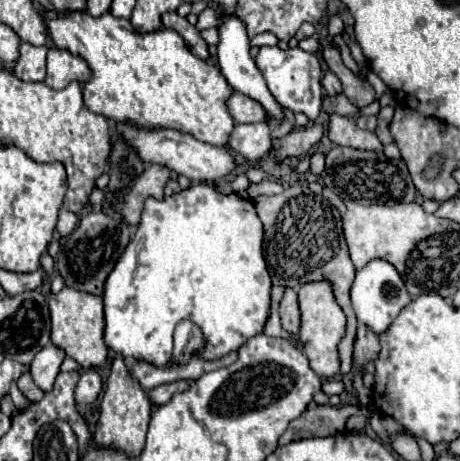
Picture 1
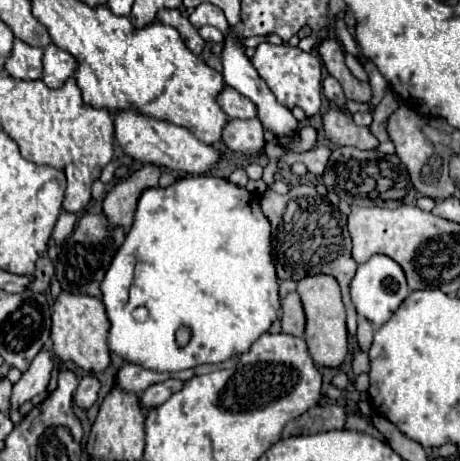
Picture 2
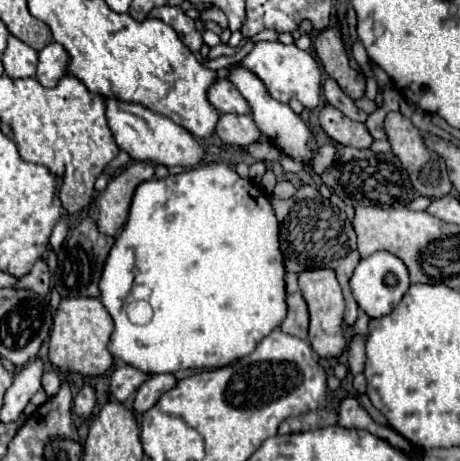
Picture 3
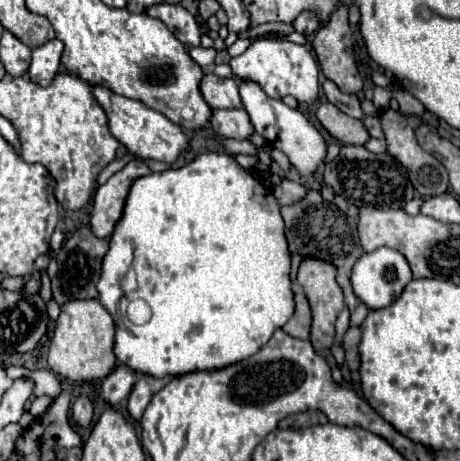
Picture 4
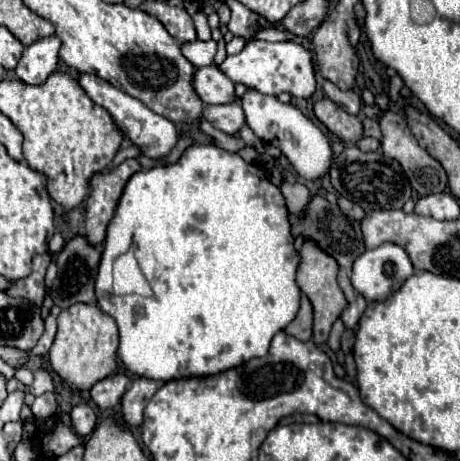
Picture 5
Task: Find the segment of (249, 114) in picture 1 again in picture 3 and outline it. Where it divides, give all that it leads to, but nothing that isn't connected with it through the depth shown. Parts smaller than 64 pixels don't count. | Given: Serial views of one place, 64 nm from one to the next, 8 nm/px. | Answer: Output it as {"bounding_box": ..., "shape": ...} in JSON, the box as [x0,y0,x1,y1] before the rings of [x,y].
{"bounding_box":[208,78,250,114],"shape":[[[226,78],[214,80],[214,84],[208,88],[208,100],[220,114],[228,114],[228,112],[232,112],[232,114],[248,114],[250,112],[248,102],[244,100],[244,96]]]}

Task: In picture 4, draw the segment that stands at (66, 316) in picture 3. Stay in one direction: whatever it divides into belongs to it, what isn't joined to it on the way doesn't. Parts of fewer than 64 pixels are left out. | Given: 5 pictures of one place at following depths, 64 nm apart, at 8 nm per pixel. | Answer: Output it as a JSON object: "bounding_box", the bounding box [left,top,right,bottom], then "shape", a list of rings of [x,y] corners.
{"bounding_box":[48,300,116,382],"shape":[[[72,300],[62,306],[58,316],[56,330],[50,340],[48,364],[56,374],[72,382],[92,382],[106,378],[116,368],[114,334],[114,320],[98,300]]]}

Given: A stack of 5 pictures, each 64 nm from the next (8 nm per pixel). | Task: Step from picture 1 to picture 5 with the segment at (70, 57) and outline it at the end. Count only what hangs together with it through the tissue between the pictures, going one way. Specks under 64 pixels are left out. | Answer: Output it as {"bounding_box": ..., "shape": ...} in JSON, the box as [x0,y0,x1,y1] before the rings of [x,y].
{"bounding_box":[14,36,60,84],"shape":[[[48,36],[24,46],[18,66],[14,68],[16,78],[26,84],[42,84],[56,70],[60,44],[56,36]]]}

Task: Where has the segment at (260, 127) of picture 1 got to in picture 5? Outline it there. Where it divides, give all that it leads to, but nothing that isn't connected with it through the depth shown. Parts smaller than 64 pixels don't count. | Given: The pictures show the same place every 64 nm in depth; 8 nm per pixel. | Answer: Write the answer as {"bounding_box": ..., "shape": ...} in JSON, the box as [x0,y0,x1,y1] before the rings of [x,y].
{"bounding_box":[202,102,244,134],"shape":[[[232,102],[232,104],[206,104],[202,116],[216,126],[218,130],[226,132],[226,134],[236,134],[244,124],[244,112],[240,108],[240,104]]]}

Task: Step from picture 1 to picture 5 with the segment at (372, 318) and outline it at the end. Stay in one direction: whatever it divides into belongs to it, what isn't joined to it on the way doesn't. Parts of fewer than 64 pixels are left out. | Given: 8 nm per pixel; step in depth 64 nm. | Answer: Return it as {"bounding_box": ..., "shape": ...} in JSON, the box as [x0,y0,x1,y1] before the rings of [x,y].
{"bounding_box":[352,242,414,300],"shape":[[[384,242],[356,258],[352,286],[366,300],[384,300],[412,274],[414,266],[404,248]]]}

